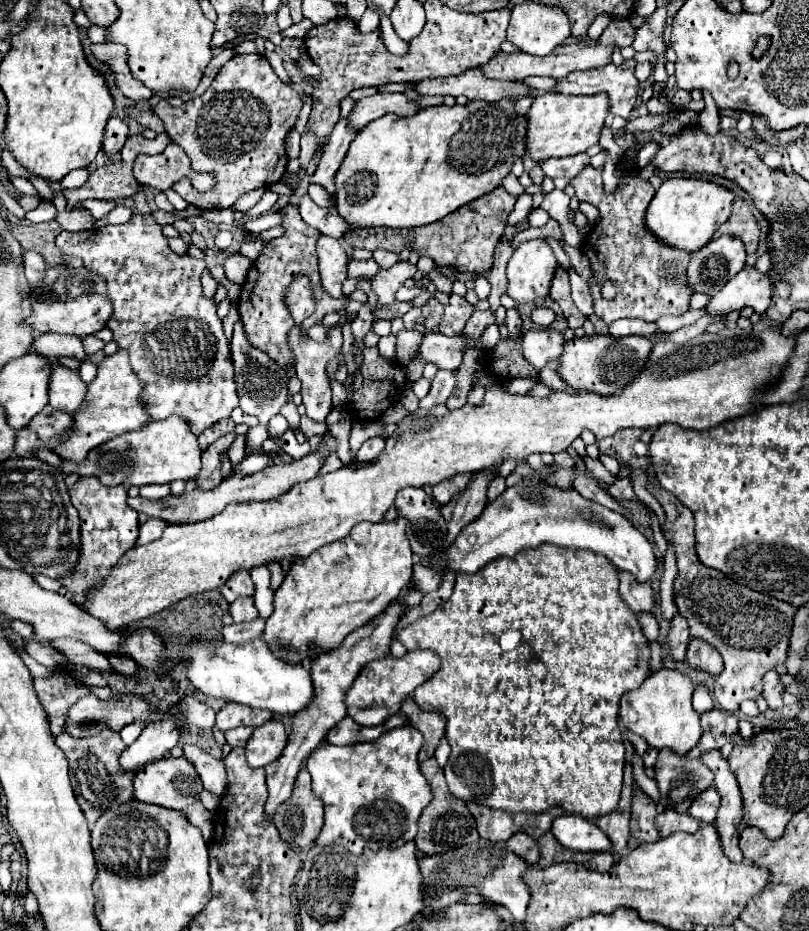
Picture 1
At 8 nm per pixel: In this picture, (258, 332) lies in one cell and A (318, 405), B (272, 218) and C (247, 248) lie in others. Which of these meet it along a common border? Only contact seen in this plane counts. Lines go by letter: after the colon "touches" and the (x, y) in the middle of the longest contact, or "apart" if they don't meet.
A: touches (293, 351)
B: touches (281, 216)
C: touches (259, 252)

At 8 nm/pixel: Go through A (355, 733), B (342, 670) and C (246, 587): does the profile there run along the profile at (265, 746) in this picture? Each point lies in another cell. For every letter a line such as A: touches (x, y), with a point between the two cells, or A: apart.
A: apart
B: touches (280, 754)
C: apart

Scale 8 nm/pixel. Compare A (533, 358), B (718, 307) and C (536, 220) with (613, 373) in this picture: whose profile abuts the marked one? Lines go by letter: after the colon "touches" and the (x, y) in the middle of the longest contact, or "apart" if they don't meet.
A: touches (561, 351)
B: apart
C: apart

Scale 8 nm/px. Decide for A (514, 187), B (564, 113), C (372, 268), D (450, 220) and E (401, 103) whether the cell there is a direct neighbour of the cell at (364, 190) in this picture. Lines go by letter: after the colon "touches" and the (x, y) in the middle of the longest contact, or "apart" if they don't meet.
A: touches (503, 177)
B: touches (524, 135)
C: apart
D: touches (430, 222)
E: touches (388, 113)

